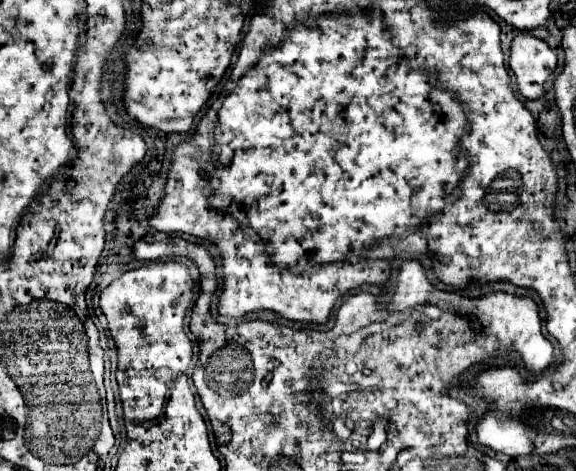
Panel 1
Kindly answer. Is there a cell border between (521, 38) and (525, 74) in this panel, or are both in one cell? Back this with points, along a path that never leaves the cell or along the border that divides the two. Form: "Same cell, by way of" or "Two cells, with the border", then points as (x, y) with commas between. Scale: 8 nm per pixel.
Same cell, by way of (525, 56)

